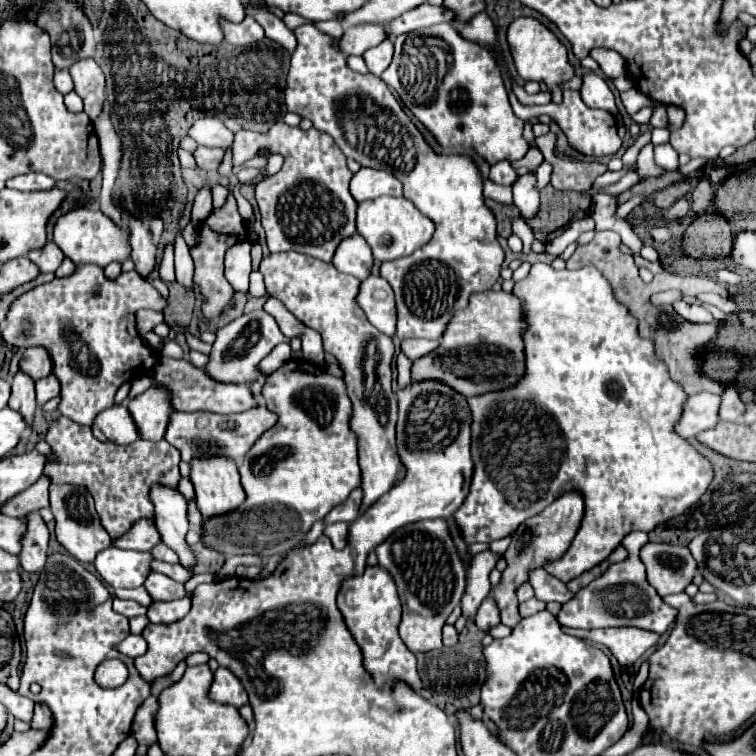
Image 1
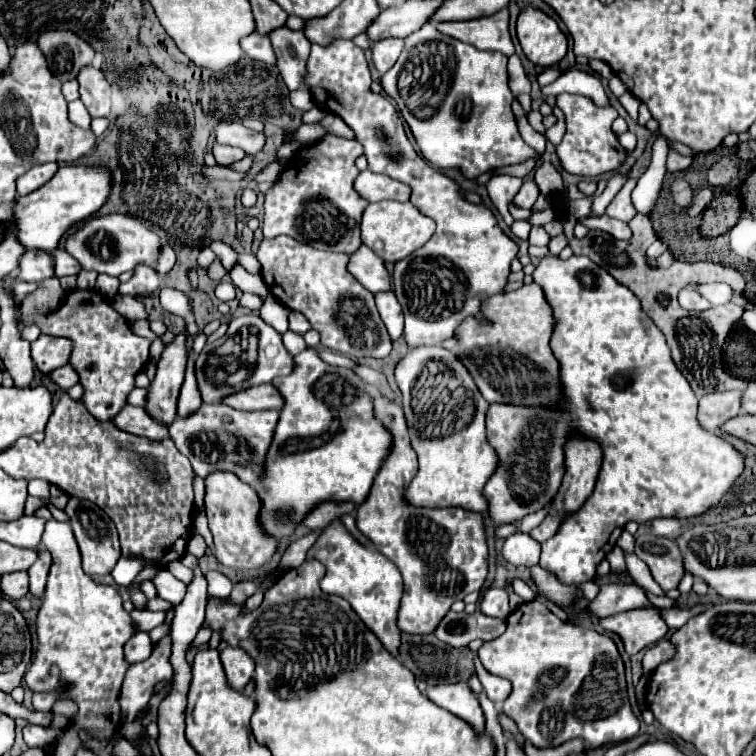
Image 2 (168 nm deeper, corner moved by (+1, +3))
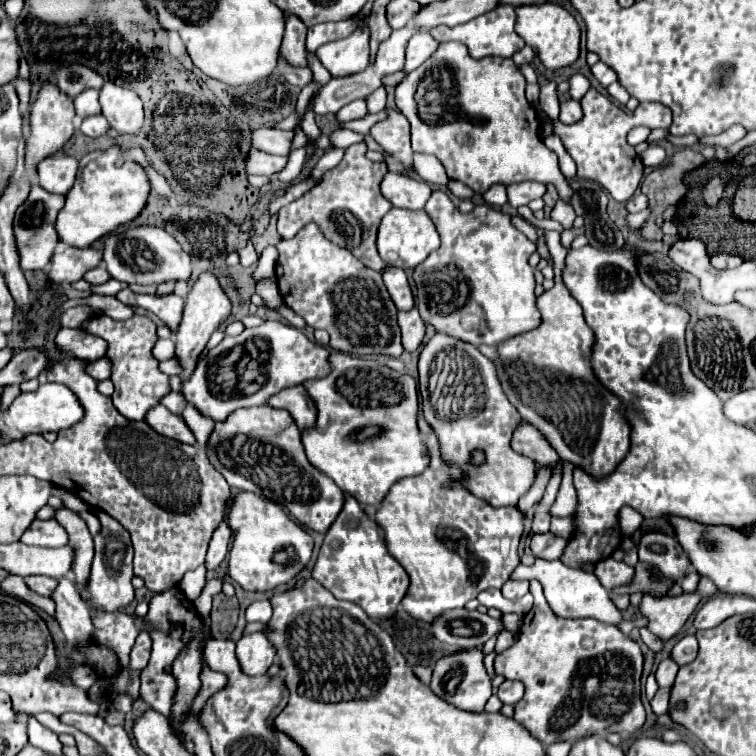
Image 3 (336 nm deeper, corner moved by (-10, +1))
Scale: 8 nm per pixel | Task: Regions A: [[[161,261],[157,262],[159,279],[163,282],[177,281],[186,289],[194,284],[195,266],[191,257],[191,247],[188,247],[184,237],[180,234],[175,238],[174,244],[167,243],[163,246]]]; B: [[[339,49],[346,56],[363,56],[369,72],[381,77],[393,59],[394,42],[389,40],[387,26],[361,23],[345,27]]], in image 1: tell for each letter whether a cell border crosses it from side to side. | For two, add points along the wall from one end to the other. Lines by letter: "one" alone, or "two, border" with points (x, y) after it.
A: two, border (173, 244), (174, 262), (175, 280)
B: two, border (388, 40), (383, 40), (368, 48), (363, 55)

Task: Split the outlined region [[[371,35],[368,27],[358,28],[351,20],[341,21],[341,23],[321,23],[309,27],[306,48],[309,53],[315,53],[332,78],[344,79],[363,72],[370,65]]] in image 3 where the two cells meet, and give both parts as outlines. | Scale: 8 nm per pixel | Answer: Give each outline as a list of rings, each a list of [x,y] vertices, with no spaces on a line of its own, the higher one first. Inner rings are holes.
[[[351,20],[341,23],[321,23],[309,27],[306,37],[306,48],[309,53],[316,53],[316,49],[327,42],[341,40],[350,36],[356,30],[356,24]]]
[[[356,27],[350,36],[318,47],[315,55],[332,78],[349,78],[370,65],[371,35],[368,27]]]

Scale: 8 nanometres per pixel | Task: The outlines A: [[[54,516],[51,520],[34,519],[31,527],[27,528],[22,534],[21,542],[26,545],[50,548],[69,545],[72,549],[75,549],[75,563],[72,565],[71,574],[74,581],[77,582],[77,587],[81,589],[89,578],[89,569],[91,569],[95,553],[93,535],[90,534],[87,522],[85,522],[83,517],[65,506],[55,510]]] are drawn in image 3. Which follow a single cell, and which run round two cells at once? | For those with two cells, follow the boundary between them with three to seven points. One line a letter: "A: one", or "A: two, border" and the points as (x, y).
A: two, border (55, 517), (67, 533), (69, 544)

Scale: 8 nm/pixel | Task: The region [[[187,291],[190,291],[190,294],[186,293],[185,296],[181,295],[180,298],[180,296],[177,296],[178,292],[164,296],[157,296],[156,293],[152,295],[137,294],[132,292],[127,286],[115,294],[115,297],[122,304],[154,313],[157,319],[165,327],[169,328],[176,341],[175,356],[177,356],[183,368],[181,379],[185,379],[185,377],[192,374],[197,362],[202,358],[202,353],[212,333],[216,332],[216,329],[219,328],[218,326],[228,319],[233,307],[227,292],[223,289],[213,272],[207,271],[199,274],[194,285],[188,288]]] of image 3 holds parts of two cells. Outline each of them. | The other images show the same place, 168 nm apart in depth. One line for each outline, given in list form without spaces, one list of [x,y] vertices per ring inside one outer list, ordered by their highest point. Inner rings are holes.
[[[207,271],[199,274],[194,285],[188,288],[187,291],[190,291],[190,294],[185,294],[182,321],[179,328],[176,329],[175,335],[173,335],[176,341],[175,356],[177,356],[183,368],[181,379],[185,379],[185,377],[192,374],[197,362],[202,358],[202,353],[212,333],[216,332],[218,326],[228,319],[233,307],[227,292],[213,272]]]
[[[125,287],[115,294],[115,297],[126,306],[144,309],[155,314],[165,327],[169,328],[172,335],[175,335],[176,329],[182,321],[183,309],[185,306],[185,296],[177,296],[179,293],[174,292],[164,296],[137,294],[130,288]]]

